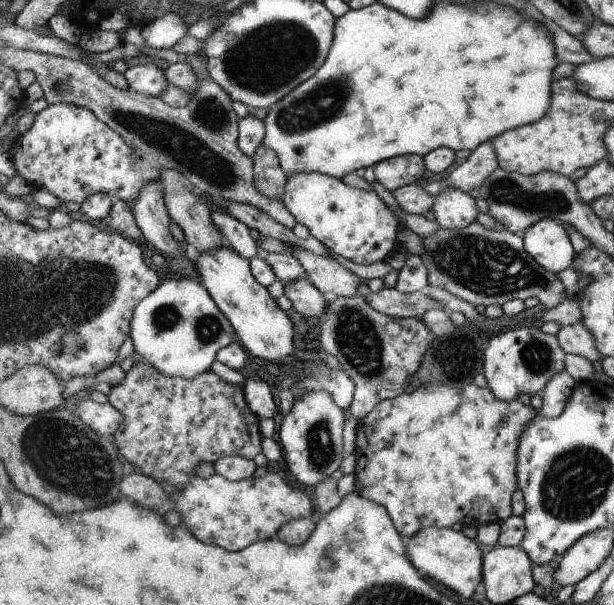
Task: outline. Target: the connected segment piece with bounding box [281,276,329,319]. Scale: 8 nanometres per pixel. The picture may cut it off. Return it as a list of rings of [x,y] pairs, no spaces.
[[[306,276],[281,283],[284,286],[284,295],[292,302],[294,310],[306,318],[314,316],[314,318],[320,319],[322,314],[326,314],[329,296],[322,294]]]

